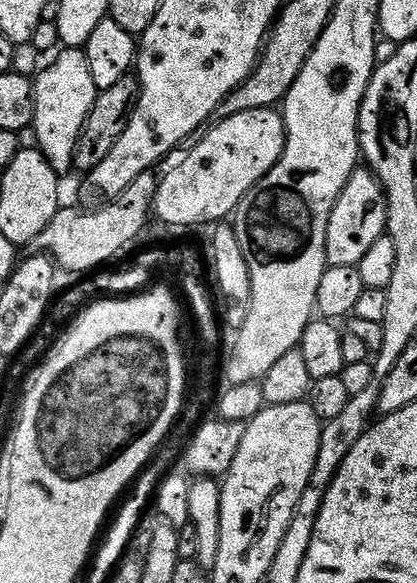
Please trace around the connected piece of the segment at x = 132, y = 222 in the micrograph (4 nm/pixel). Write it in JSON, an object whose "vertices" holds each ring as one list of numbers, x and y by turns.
{"vertices":[[151,169,136,173,132,181,115,199,103,202,103,207,94,207,91,211,81,211,78,207,59,206,58,212,44,225,44,229,34,239,33,246,54,260,59,268,66,271,90,273,109,264,113,255,118,255,138,234,142,226,152,215,154,198,160,178,159,172]]}

